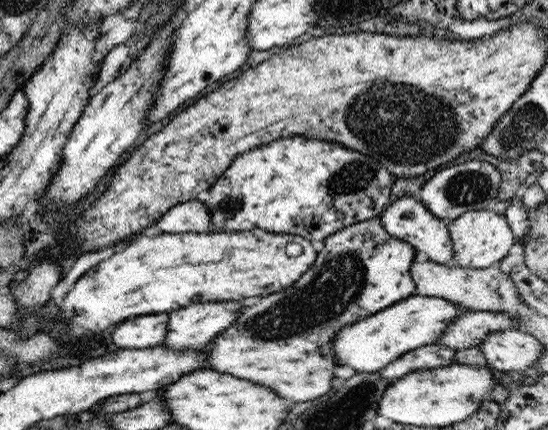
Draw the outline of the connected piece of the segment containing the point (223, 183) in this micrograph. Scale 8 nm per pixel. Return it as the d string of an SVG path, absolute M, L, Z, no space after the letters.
M302 135L284 137L262 145L252 151L238 155L214 182L210 190L210 199L205 201L212 215L210 233L220 231L252 231L254 227L268 233L290 233L308 239L308 241L325 241L329 235L354 223L372 219L381 214L385 205L389 205L392 175L376 159L342 147L330 141L308 139Z

